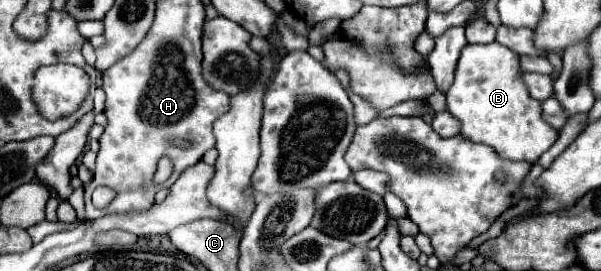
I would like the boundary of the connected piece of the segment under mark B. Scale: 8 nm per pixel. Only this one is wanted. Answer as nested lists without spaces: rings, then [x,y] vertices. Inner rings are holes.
[[[498,41],[488,45],[466,45],[456,67],[456,79],[446,93],[448,111],[462,123],[462,135],[474,143],[488,145],[498,157],[536,163],[558,139],[558,131],[542,119],[542,103],[532,99],[522,81],[520,57]]]

